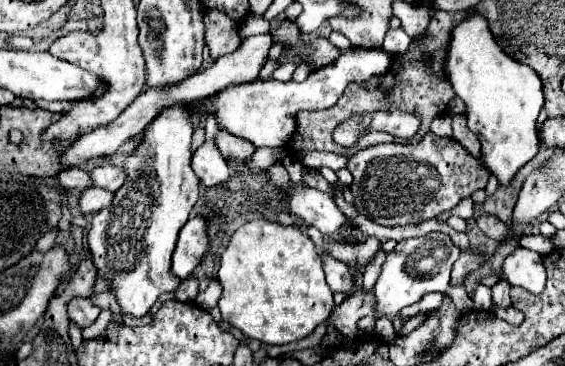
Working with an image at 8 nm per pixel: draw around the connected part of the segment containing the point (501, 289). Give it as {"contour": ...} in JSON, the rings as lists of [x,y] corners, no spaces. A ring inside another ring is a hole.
{"contour":[[[500,279],[492,287],[492,301],[496,305],[502,305],[502,307],[508,307],[510,305],[510,285],[506,283],[506,279]]]}

